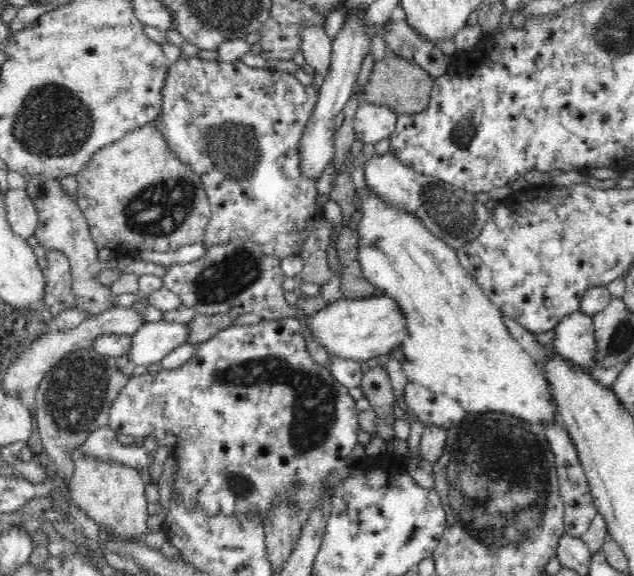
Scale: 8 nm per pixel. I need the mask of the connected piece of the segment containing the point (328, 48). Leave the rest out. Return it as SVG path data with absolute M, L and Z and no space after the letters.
M309 23L300 30L300 49L306 64L327 78L331 66L332 41L324 26Z

